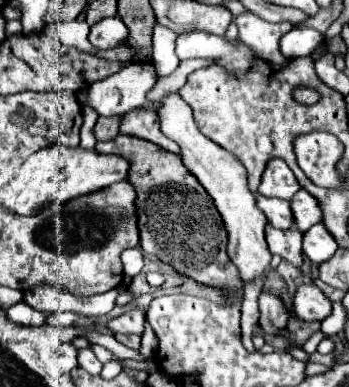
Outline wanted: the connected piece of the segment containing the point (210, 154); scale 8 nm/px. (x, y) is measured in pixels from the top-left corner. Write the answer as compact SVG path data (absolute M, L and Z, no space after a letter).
M177 93L167 95L161 103L163 103L163 107L157 111L161 117L161 131L179 143L185 167L189 167L189 171L199 179L199 183L205 187L205 191L213 197L215 207L221 213L221 219L223 219L225 229L227 229L227 239L229 239L227 253L229 253L229 259L239 269L241 281L253 283L255 279L261 279L261 291L267 291L267 293L279 297L283 301L287 313L291 317L297 317L293 313L293 301L291 301L291 295L287 293L285 279L271 267L271 251L269 251L267 241L265 241L267 217L257 207L257 199L247 187L245 169L229 151L225 151L215 141L207 139L197 129L197 125L193 121L193 113L189 111L189 105Z

